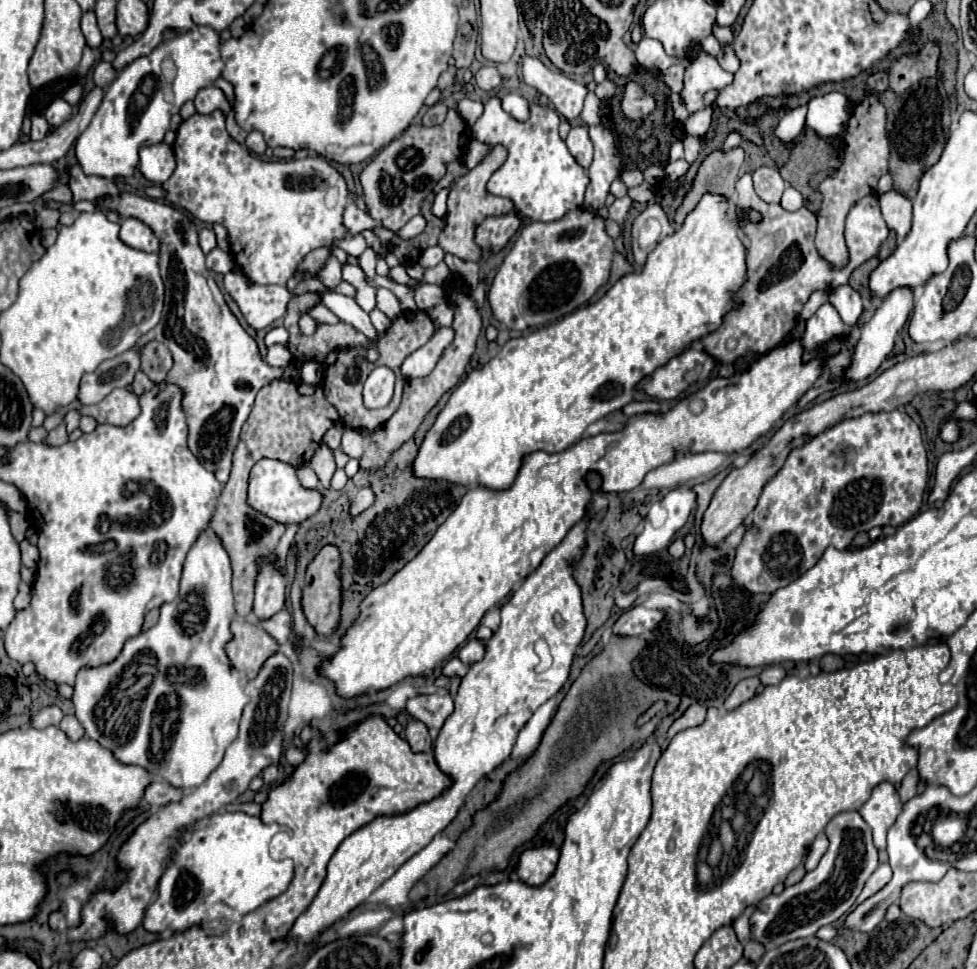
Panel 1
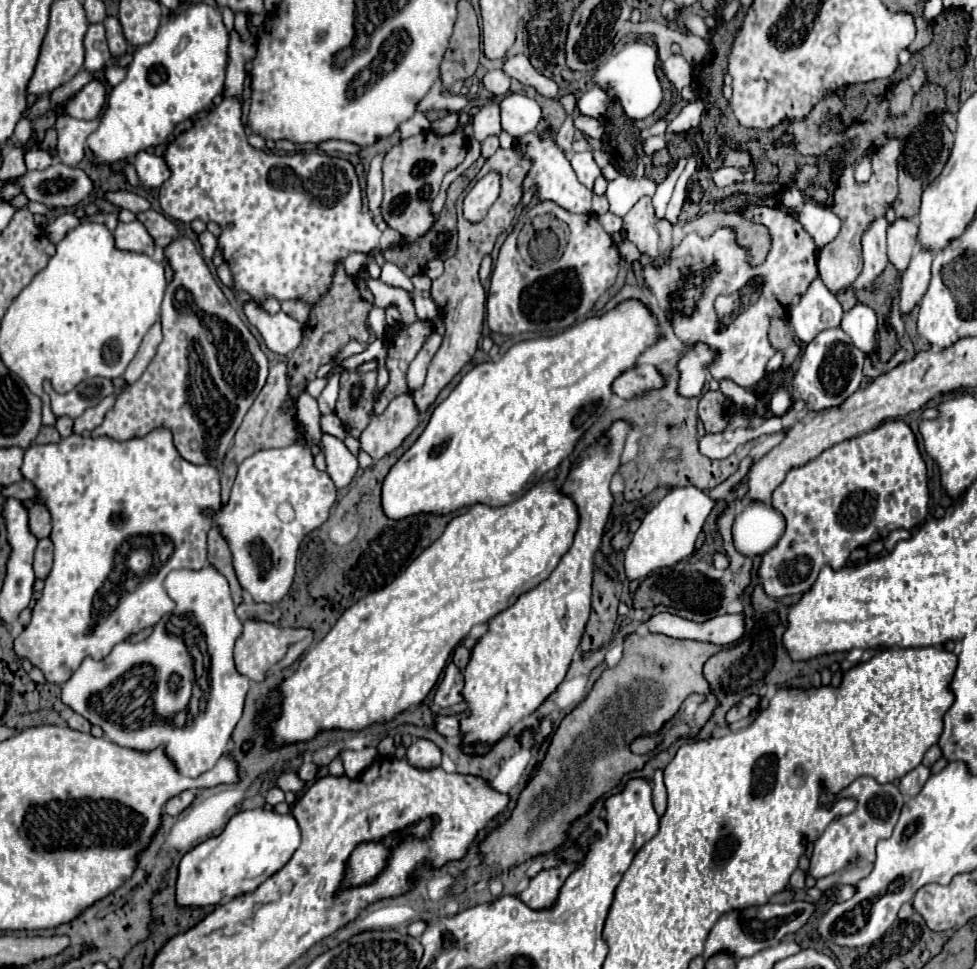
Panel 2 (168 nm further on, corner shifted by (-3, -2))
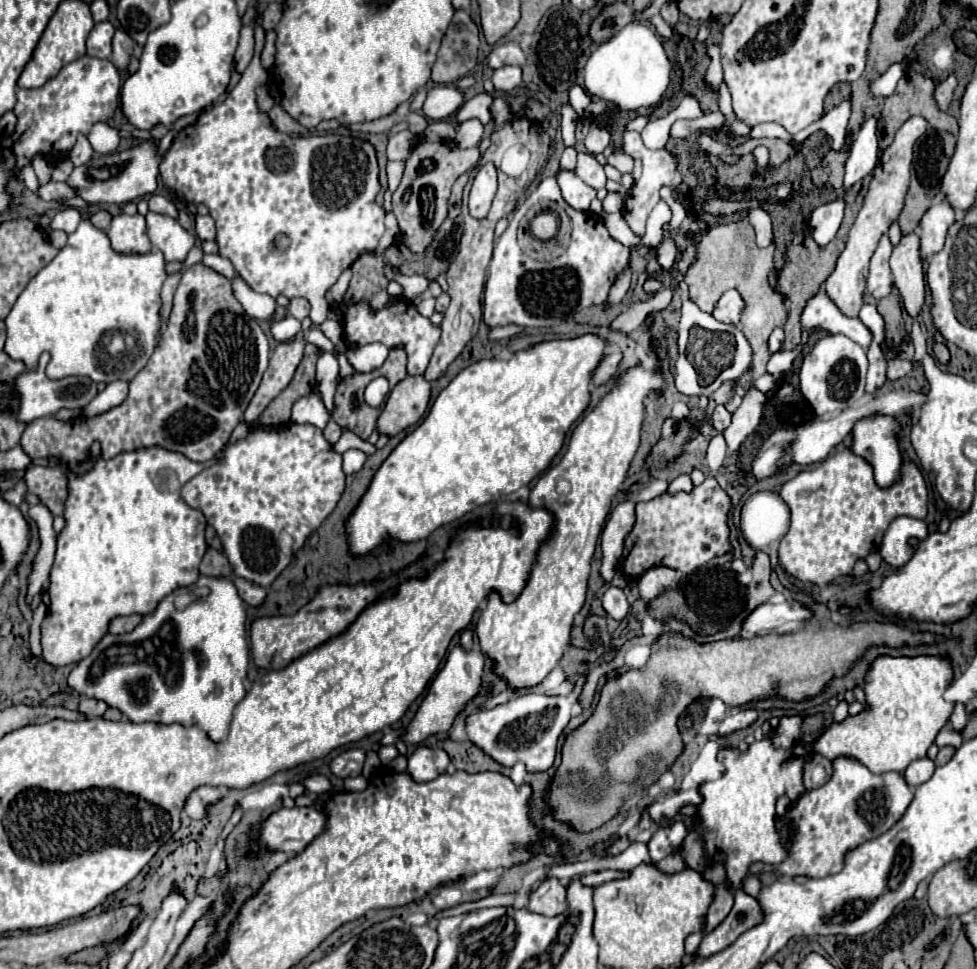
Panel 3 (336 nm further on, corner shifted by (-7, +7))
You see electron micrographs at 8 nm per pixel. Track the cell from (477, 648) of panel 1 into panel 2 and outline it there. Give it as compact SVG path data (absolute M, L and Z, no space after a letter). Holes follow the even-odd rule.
M458 645L454 655L452 655L452 661L458 669L464 669L468 665L468 659L470 659L470 651L464 647L464 645Z

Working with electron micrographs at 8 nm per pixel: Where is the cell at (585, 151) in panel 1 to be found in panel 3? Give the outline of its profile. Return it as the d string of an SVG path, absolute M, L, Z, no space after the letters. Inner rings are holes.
M580 152L578 154L578 164L576 164L576 174L592 188L602 188L606 184L606 176L604 176L604 168L598 162L598 158L590 152Z

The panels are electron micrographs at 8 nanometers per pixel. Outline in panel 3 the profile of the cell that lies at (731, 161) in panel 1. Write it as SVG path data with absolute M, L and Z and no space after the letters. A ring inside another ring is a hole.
M748 220L730 222L730 224L718 224L714 228L708 228L704 236L696 242L696 258L684 272L684 282L690 288L690 300L706 312L712 312L714 302L730 288L736 288L744 302L746 310L742 314L742 326L740 330L748 338L754 350L752 366L756 374L766 372L766 364L772 356L768 350L768 338L774 328L784 326L788 318L788 310L784 304L784 298L774 292L768 284L768 274L774 268L774 244L768 248L760 248L756 244L756 232L750 226Z

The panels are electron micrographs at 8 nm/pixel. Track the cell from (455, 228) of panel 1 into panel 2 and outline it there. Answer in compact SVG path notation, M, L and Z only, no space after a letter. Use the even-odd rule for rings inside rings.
M512 147L512 149L498 149L492 157L486 159L484 167L480 169L480 173L476 175L476 179L484 177L490 171L498 171L502 175L502 191L500 197L496 199L496 203L490 207L488 215L480 221L480 223L470 223L466 221L460 213L458 213L458 251L452 259L444 261L444 273L432 281L432 299L434 303L440 307L442 319L446 323L446 333L442 339L442 345L438 349L438 353L434 355L430 367L428 367L428 375L426 375L426 383L414 391L414 401L416 407L420 411L426 411L434 399L438 397L438 393L452 381L452 377L472 359L478 339L482 335L482 325L484 325L484 301L486 301L486 293L484 287L478 279L478 269L480 269L480 261L486 253L492 251L496 237L506 231L506 227L512 225L514 217L516 217L516 205L520 203L522 197L522 177L510 181L508 179L508 171L512 165L522 165L524 167L524 175L528 173L532 161L524 159L524 155Z

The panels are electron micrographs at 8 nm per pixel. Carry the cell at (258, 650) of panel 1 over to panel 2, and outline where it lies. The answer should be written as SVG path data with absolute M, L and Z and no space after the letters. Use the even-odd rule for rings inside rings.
M246 621L244 631L240 639L236 641L234 649L234 659L236 667L242 675L246 675L250 681L264 681L266 673L278 663L278 669L290 667L314 641L314 631L312 629L292 629L292 627L278 627L274 623L264 623L264 621Z

